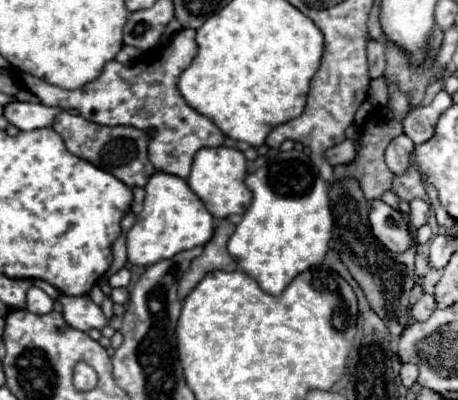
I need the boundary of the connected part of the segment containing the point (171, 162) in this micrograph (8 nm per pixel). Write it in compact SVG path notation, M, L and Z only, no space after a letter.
M181 29L167 45L145 53L135 65L109 61L97 79L79 89L59 89L57 85L29 73L19 73L19 83L49 107L77 109L81 117L99 125L131 125L145 131L149 137L149 161L153 167L161 173L187 179L195 153L203 147L219 147L225 139L223 131L205 115L189 107L177 89L179 75L193 61L195 53L195 29Z

